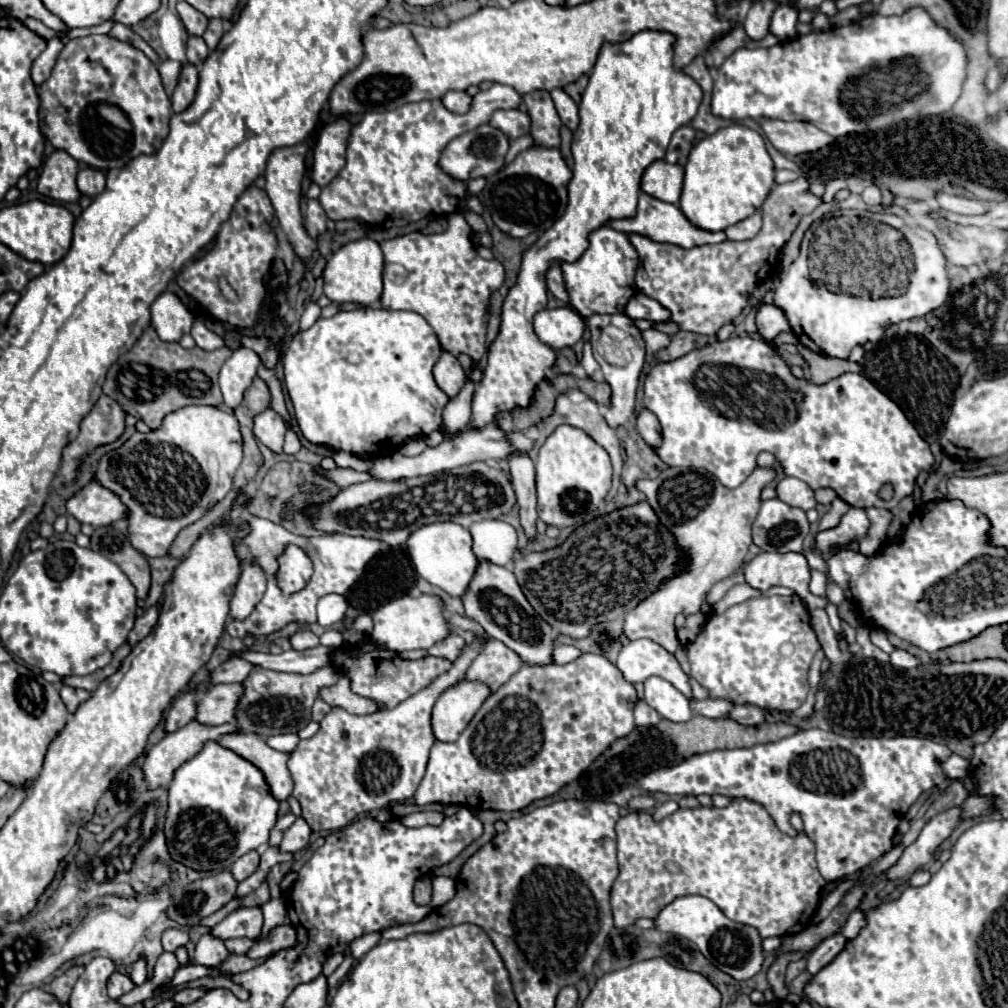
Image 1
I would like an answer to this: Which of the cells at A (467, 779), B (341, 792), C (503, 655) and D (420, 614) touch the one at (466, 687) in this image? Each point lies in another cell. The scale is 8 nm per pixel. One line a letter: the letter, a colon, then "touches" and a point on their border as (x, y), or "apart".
A: touches (467, 723)
B: touches (435, 703)
C: touches (482, 681)
D: apart

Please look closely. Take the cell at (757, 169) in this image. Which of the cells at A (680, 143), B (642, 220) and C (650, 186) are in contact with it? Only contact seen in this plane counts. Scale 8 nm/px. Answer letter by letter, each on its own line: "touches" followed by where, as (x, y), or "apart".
A: touches (688, 155)
B: touches (695, 224)
C: touches (682, 184)

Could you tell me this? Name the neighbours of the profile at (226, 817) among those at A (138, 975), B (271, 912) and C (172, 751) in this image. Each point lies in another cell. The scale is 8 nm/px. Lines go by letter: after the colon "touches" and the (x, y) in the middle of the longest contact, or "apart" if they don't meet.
A: apart
B: apart
C: touches (188, 760)

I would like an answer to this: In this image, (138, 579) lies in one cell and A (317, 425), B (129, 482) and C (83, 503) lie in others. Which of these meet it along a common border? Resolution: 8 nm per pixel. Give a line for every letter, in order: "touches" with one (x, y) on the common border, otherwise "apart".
A: apart
B: touches (135, 547)
C: touches (101, 526)

